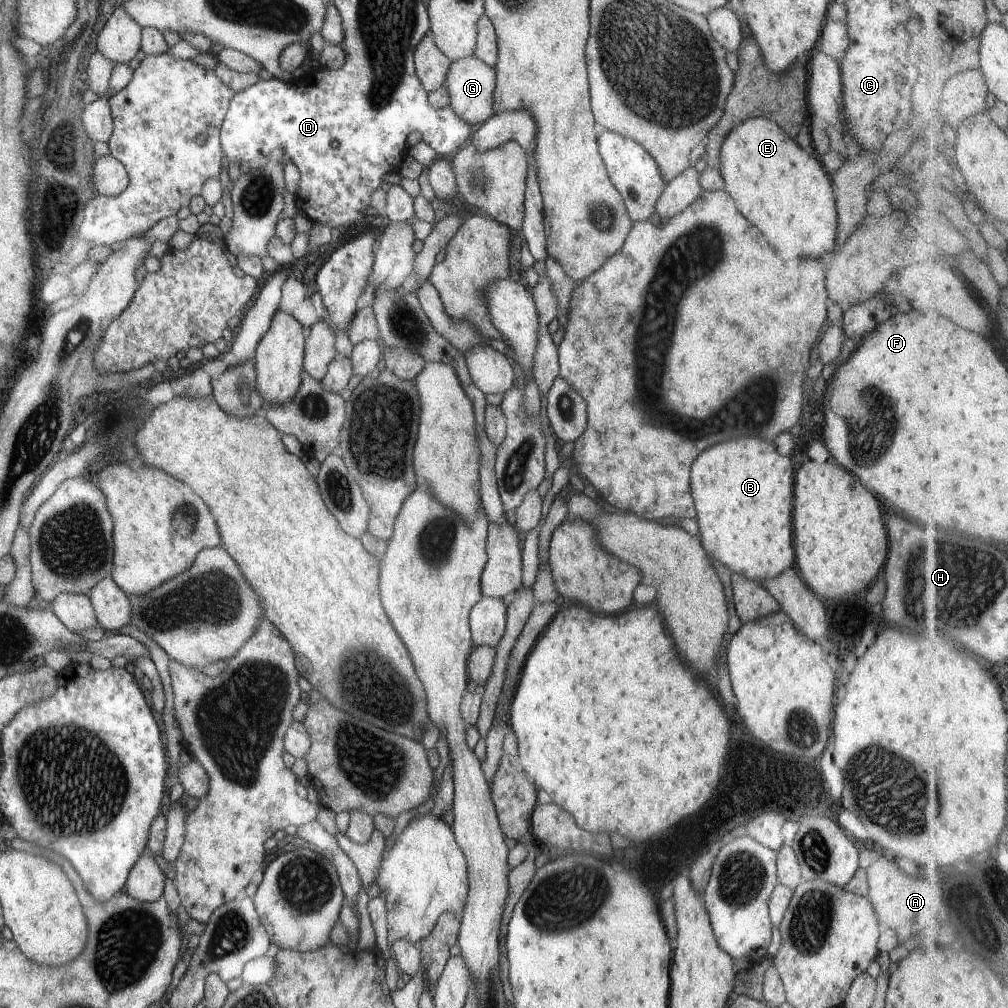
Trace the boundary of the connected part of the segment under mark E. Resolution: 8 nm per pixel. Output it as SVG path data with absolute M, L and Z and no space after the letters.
M757 116L741 121L725 135L719 151L719 168L723 190L733 198L737 210L769 240L769 246L781 260L801 256L828 259L835 247L837 212L830 176L818 155L810 155L795 140L791 140L768 116Z

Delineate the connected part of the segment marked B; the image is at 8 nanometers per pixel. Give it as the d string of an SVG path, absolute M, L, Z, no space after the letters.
M737 437L731 440L721 441L717 444L713 444L711 448L705 448L697 458L695 462L691 464L691 472L689 472L689 492L693 499L695 506L695 516L698 526L698 534L701 546L706 552L706 555L711 558L712 561L717 561L719 564L723 564L725 568L729 568L731 573L737 573L745 576L745 578L762 582L765 579L773 578L780 572L783 572L786 568L792 566L794 562L794 548L792 545L792 500L793 500L793 468L791 466L791 458L789 455L781 456L775 450L773 444L769 444L763 438L757 437Z

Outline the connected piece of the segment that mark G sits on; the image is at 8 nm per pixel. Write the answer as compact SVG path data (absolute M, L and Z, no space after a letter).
M474 55L452 61L446 72L444 85L449 93L449 108L463 122L473 126L487 120L493 112L493 88L495 88L495 71Z

